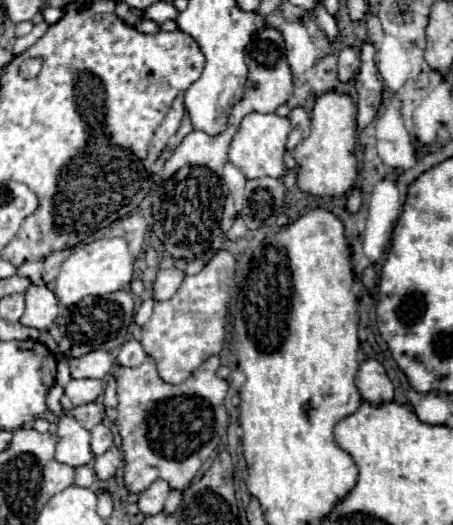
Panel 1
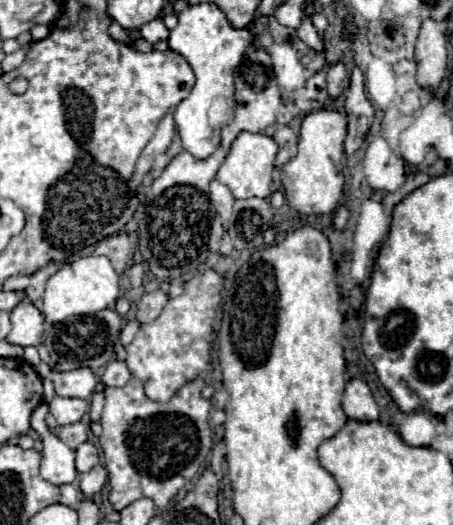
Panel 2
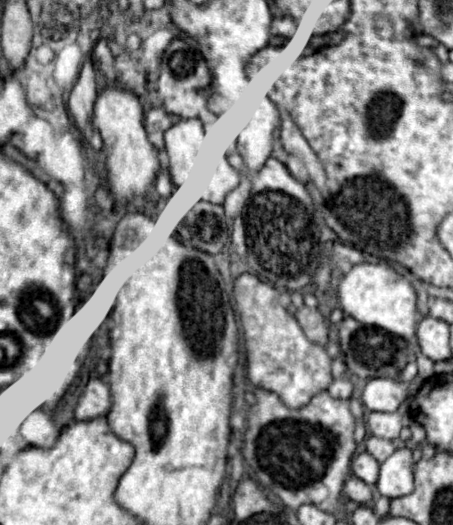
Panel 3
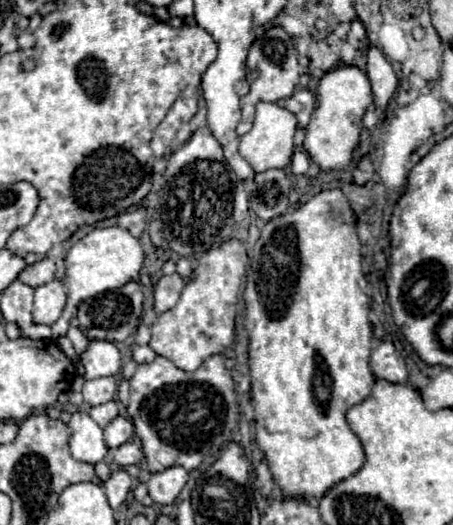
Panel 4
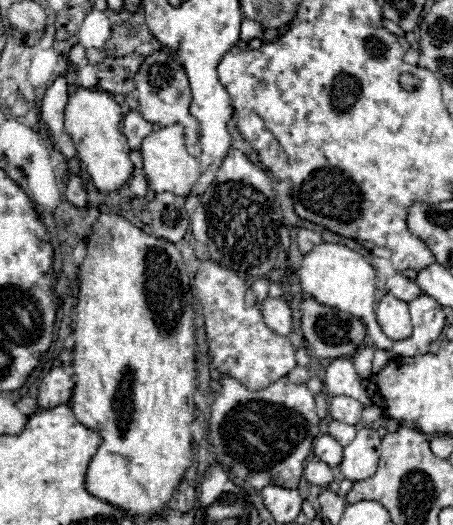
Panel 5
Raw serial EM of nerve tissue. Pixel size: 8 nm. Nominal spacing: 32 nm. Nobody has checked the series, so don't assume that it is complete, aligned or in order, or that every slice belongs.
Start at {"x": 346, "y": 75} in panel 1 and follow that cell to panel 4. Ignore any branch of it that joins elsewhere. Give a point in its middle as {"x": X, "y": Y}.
{"x": 358, "y": 36}

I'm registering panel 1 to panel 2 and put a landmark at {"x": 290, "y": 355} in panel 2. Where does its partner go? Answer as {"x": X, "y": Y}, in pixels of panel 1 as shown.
{"x": 304, "y": 334}

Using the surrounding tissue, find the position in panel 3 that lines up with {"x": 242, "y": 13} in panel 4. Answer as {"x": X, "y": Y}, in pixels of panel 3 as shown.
{"x": 215, "y": 29}

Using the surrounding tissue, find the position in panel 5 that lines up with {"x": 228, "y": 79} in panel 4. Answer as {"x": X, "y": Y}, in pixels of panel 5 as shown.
{"x": 208, "y": 101}

